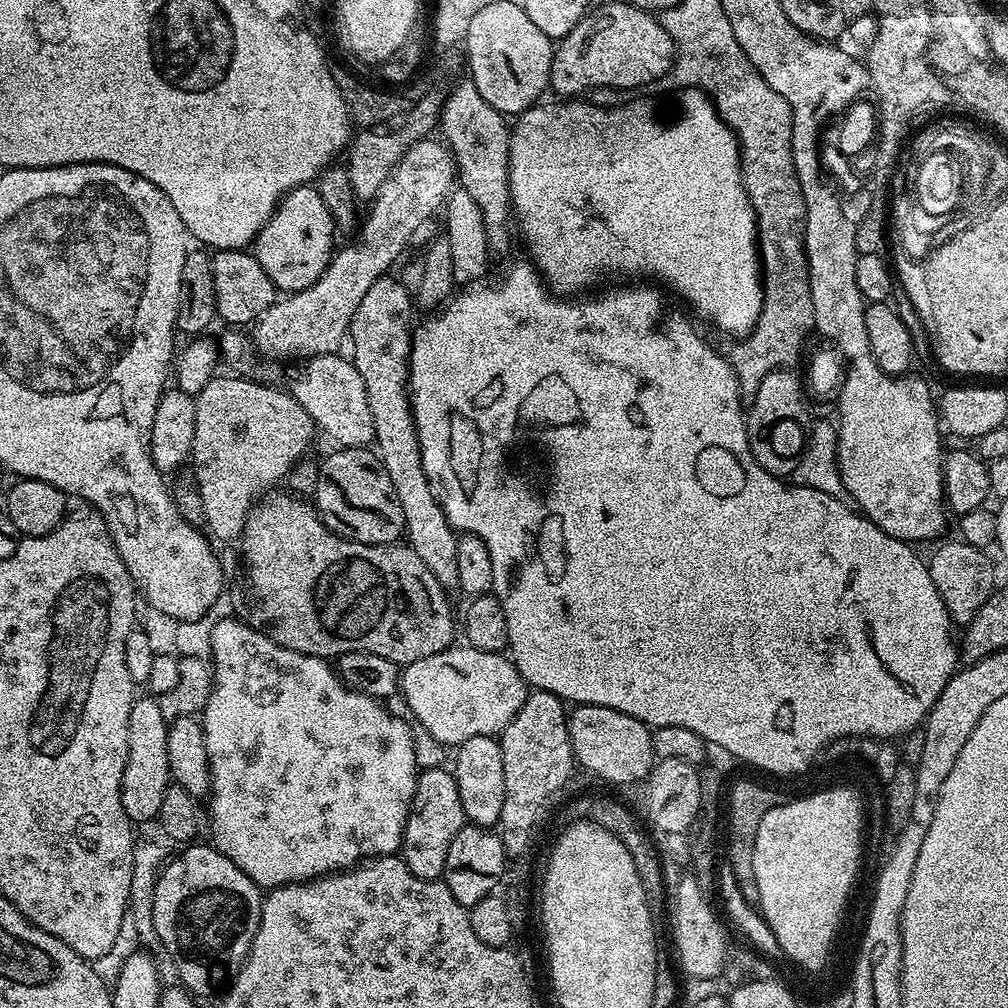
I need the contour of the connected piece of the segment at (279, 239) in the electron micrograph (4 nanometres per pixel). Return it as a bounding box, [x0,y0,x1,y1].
[254,184,338,294]

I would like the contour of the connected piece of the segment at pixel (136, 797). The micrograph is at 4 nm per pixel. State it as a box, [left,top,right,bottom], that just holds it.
[122,694,170,825]

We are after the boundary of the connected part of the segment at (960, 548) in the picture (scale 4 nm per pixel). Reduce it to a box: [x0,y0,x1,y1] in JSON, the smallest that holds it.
[927,538,997,625]

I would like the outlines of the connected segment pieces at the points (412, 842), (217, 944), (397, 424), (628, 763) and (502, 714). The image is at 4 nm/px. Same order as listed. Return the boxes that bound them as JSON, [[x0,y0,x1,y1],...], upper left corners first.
[[402,768,466,880],[152,842,262,996],[350,275,460,594],[568,704,654,784],[400,644,528,746]]

